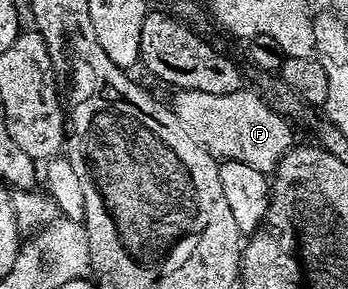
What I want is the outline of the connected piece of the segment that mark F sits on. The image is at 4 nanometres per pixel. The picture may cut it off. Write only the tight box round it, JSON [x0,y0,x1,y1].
[172,88,292,174]

